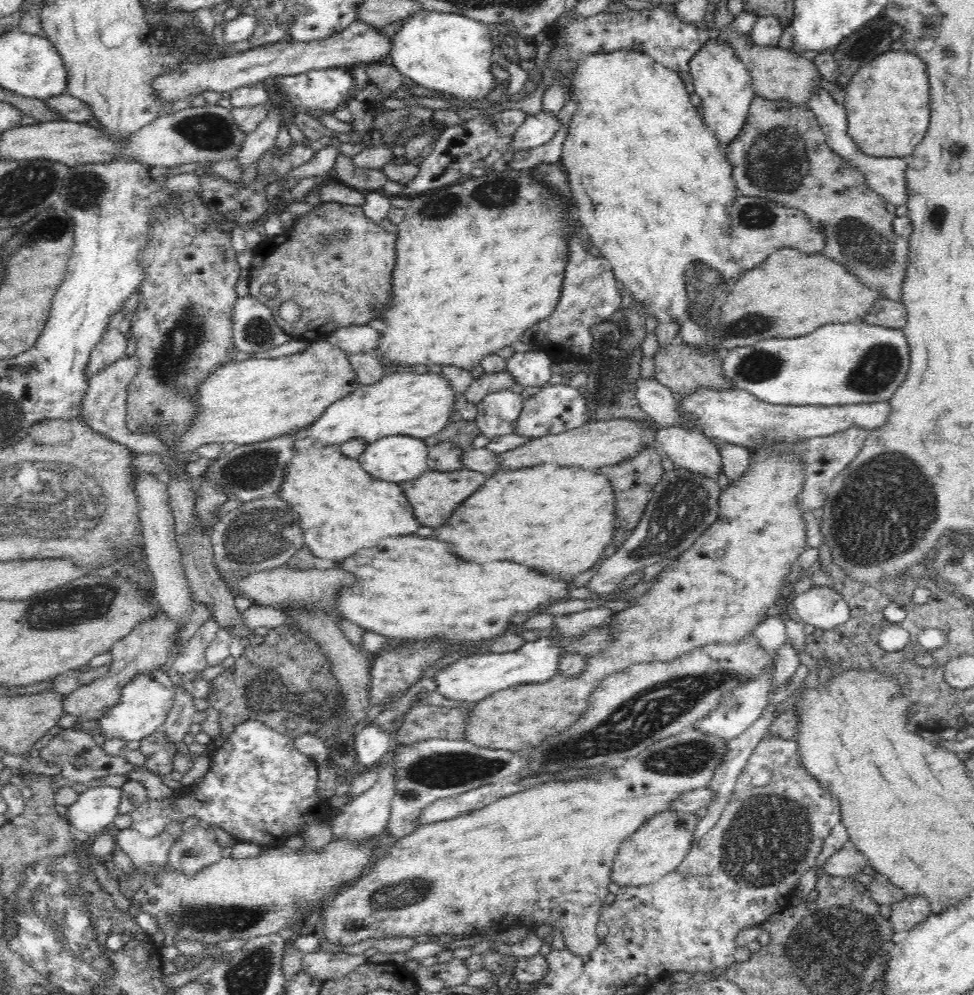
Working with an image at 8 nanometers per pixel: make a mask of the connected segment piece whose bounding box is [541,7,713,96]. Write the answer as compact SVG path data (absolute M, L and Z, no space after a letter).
M661 7L653 9L632 10L616 12L605 10L586 18L575 19L573 11L571 18L565 26L563 37L557 42L557 49L549 51L543 49L541 59L549 59L552 72L562 73L562 86L566 96L570 95L571 76L578 63L590 53L612 52L632 47L636 51L646 53L654 61L666 65L670 70L676 71L682 80L690 74L689 60L694 53L711 37L712 30L708 25L682 22L674 10L665 10Z

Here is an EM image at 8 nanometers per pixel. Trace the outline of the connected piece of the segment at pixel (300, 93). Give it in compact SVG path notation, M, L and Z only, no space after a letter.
M332 67L314 69L294 76L274 77L275 88L286 95L286 101L296 110L308 112L315 117L324 112L334 113L348 105L348 94L353 84L353 75L347 68Z

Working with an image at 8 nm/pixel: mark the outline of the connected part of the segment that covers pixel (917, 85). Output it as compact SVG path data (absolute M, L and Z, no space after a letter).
M890 50L859 68L847 84L844 108L848 135L860 151L874 157L907 157L928 132L930 84L926 64L906 50Z

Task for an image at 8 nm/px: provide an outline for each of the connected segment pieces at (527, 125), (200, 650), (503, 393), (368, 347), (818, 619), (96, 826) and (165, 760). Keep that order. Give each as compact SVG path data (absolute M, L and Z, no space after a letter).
M544 111L534 115L528 114L524 122L516 128L517 131L514 132L511 138L513 150L536 148L552 140L560 126L556 115Z
M213 618L208 619L188 640L188 644L184 644L182 654L174 658L172 668L180 675L199 675L208 667L205 652L219 630L219 624Z
M509 389L488 393L482 397L480 402L475 403L477 416L473 421L478 425L482 434L489 438L514 434L514 430L516 430L515 420L522 410L523 401L524 399L520 394Z
M353 325L334 330L324 340L349 354L356 354L357 352L375 353L380 343L380 333L368 325Z
M812 586L811 589L796 596L793 606L803 623L812 624L819 630L833 630L835 626L844 624L851 617L850 607L845 603L842 595L828 587Z
M112 786L95 787L80 794L80 798L68 806L68 823L90 837L98 837L119 814L122 791Z
M163 727L140 740L139 749L145 756L148 770L162 776L170 776L173 770L173 756L178 752L178 744L168 741Z

